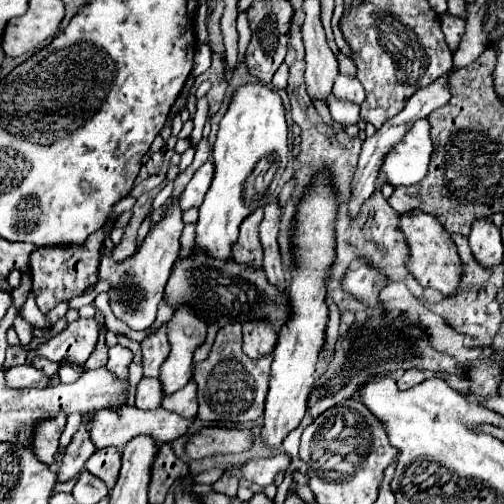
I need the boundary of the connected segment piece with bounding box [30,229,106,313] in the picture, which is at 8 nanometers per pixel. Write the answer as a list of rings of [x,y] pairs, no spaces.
[[[104,229],[92,233],[82,245],[56,245],[56,247],[38,247],[30,257],[32,289],[36,293],[36,303],[42,313],[50,311],[60,301],[82,295],[82,291],[96,283],[98,279],[98,251],[106,237]]]

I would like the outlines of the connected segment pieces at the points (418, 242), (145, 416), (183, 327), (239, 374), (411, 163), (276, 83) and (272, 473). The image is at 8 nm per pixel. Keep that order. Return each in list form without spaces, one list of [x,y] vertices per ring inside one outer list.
[[[406,213],[400,219],[400,229],[406,235],[410,257],[408,271],[418,279],[422,287],[432,287],[442,291],[444,295],[454,295],[462,283],[462,261],[458,257],[458,249],[450,237],[450,233],[432,217],[430,213]]]
[[[124,405],[122,409],[96,409],[86,425],[88,425],[88,433],[90,433],[90,439],[96,445],[96,449],[104,449],[104,447],[110,447],[110,445],[114,445],[118,449],[124,449],[126,443],[132,437],[140,435],[140,433],[142,435],[150,435],[158,443],[174,441],[176,437],[186,433],[190,423],[192,421],[184,421],[184,417],[178,417],[176,413],[166,411],[162,407],[160,409],[152,409],[152,411],[144,411],[144,409],[138,409],[138,407]]]
[[[180,309],[168,321],[168,339],[170,339],[170,355],[160,369],[160,381],[164,385],[164,395],[170,395],[182,389],[184,383],[192,377],[192,355],[206,339],[204,321],[196,321],[188,309]]]
[[[226,325],[218,331],[210,355],[196,365],[194,381],[198,385],[198,419],[202,421],[228,421],[228,423],[248,423],[256,421],[264,411],[264,399],[268,391],[272,355],[252,361],[242,351],[242,327]]]
[[[420,119],[404,135],[404,139],[388,153],[382,171],[386,173],[386,181],[394,187],[414,185],[428,175],[430,159],[432,159],[430,121]]]
[[[282,63],[280,69],[274,73],[274,79],[272,79],[272,87],[276,87],[278,91],[280,89],[286,89],[286,81],[288,81],[288,65]]]
[[[278,453],[268,459],[250,459],[242,467],[242,471],[248,481],[256,483],[258,487],[266,487],[274,483],[280,473],[286,473],[290,469],[290,463],[292,463],[292,457],[288,453]]]

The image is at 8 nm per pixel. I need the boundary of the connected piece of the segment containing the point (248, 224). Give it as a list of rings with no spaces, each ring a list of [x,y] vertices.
[[[256,209],[240,225],[238,241],[232,245],[232,257],[240,263],[262,265],[262,245],[258,239],[258,225],[262,221],[264,209]]]

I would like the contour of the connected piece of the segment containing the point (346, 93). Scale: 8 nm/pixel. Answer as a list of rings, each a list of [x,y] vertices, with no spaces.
[[[344,75],[336,77],[332,93],[334,93],[334,97],[356,103],[356,105],[360,105],[364,101],[364,87],[360,85],[358,79],[352,79],[352,77],[344,77]]]

